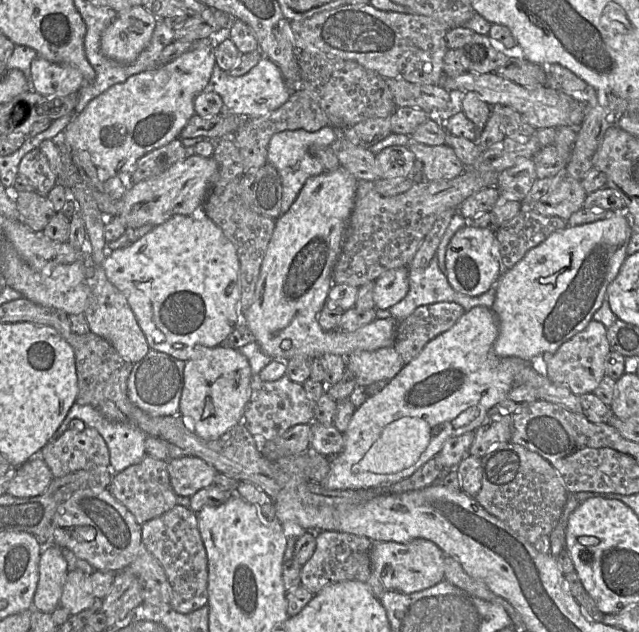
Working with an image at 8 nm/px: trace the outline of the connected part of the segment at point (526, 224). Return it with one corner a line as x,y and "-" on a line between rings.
522,207
513,218
503,223
495,231
496,239
499,243
503,269
507,270
512,268
530,249
542,243
553,232
564,229
566,226
566,220
558,216
544,216
530,207

